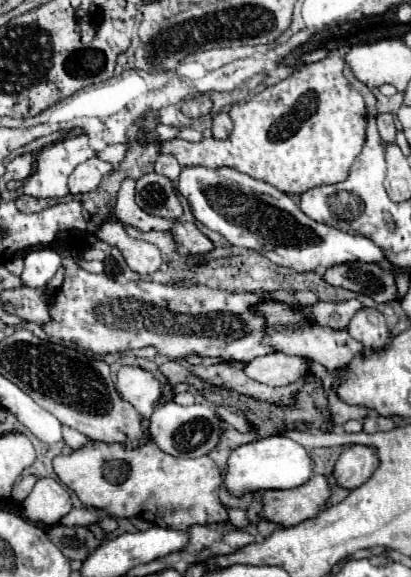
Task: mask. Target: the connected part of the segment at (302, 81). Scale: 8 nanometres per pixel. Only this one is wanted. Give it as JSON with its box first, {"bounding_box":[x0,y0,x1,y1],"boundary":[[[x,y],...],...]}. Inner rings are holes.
{"bounding_box":[159,46,367,194],"boundary":[[[343,46],[343,48],[339,48],[339,50],[333,50],[333,52],[331,52],[325,60],[321,60],[321,62],[315,62],[315,64],[303,64],[301,70],[295,72],[293,76],[281,80],[279,84],[267,86],[265,90],[261,90],[259,94],[255,94],[255,96],[253,96],[251,100],[247,100],[247,102],[235,104],[235,106],[231,108],[231,118],[233,118],[235,128],[233,128],[233,132],[231,132],[229,138],[225,138],[225,140],[203,138],[201,142],[187,142],[187,140],[181,140],[181,138],[173,138],[173,140],[161,144],[161,148],[159,148],[161,154],[173,154],[181,166],[207,166],[207,168],[223,168],[223,166],[227,166],[227,168],[235,168],[235,170],[239,170],[239,172],[243,172],[243,174],[249,174],[249,176],[255,178],[255,180],[265,180],[265,182],[269,182],[271,186],[279,188],[279,190],[285,192],[285,194],[301,194],[301,192],[311,190],[311,188],[321,186],[321,184],[335,184],[335,182],[341,182],[343,178],[347,178],[349,166],[355,162],[355,158],[359,156],[359,152],[361,152],[361,148],[363,148],[363,144],[365,144],[365,128],[367,128],[365,102],[363,102],[361,94],[359,94],[359,92],[347,82],[347,78],[343,76],[343,68],[345,68],[343,56],[345,56],[347,50],[349,50],[349,48]]]}

